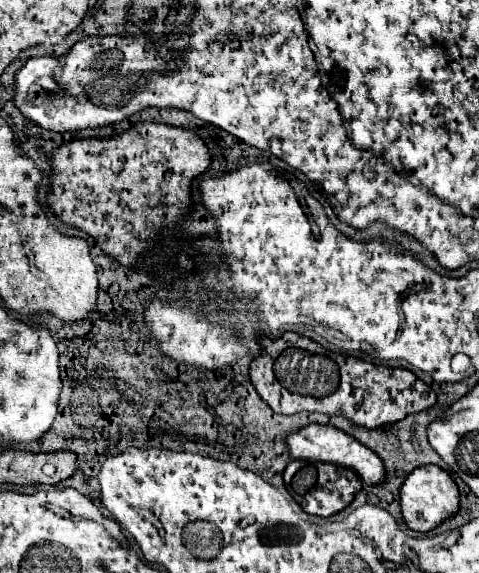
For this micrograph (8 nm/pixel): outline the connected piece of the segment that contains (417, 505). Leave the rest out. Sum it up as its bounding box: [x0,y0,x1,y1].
[400,466,458,532]

